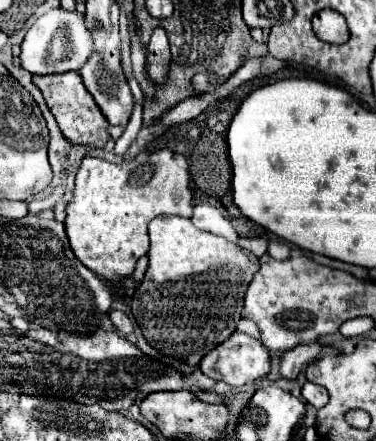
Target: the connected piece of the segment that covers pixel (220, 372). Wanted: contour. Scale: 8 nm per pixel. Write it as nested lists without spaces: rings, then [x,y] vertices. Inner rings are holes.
[[[234,333],[204,357],[200,371],[210,379],[240,387],[268,375],[270,353],[258,339]]]

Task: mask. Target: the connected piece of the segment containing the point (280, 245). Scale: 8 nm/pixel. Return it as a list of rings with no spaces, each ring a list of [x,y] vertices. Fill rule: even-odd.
[[[268,241],[268,255],[274,259],[288,259],[290,257],[290,245],[286,241]]]

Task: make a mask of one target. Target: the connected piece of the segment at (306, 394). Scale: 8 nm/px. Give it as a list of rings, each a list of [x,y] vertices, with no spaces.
[[[306,383],[302,387],[302,397],[308,403],[312,403],[316,409],[320,409],[320,407],[324,407],[328,403],[328,391],[324,387],[316,385],[316,383]]]

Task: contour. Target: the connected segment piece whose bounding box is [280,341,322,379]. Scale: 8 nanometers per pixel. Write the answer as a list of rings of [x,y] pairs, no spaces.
[[[314,341],[310,345],[298,345],[298,347],[290,349],[290,351],[286,351],[280,357],[280,373],[282,373],[282,377],[296,379],[298,373],[300,373],[300,369],[304,365],[308,365],[310,361],[314,361],[316,355],[320,353],[320,349],[322,349],[320,341]]]

